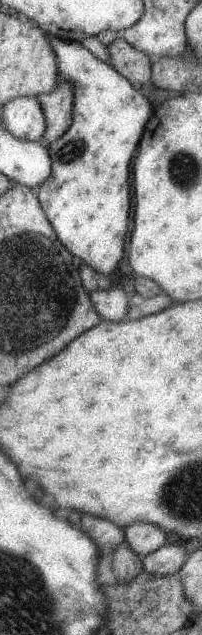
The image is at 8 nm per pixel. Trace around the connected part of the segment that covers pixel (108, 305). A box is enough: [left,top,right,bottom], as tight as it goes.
[89,288,129,321]

